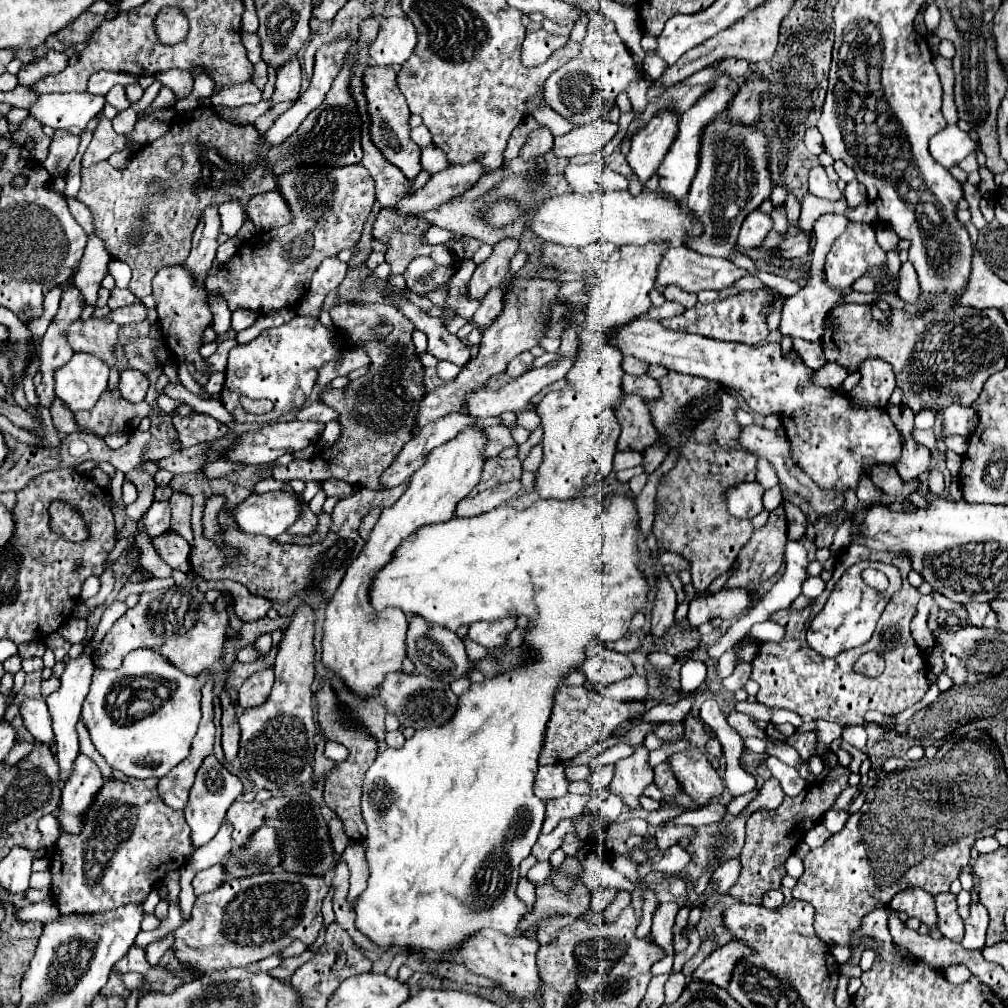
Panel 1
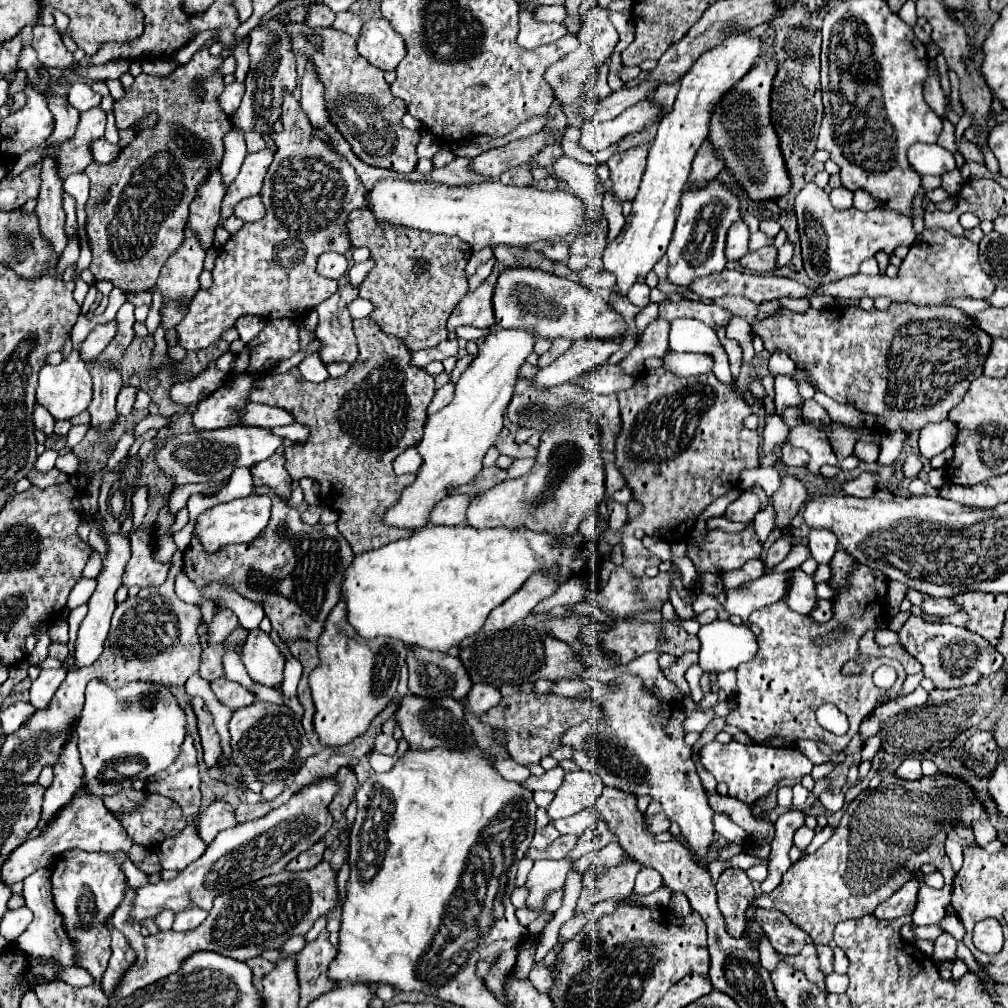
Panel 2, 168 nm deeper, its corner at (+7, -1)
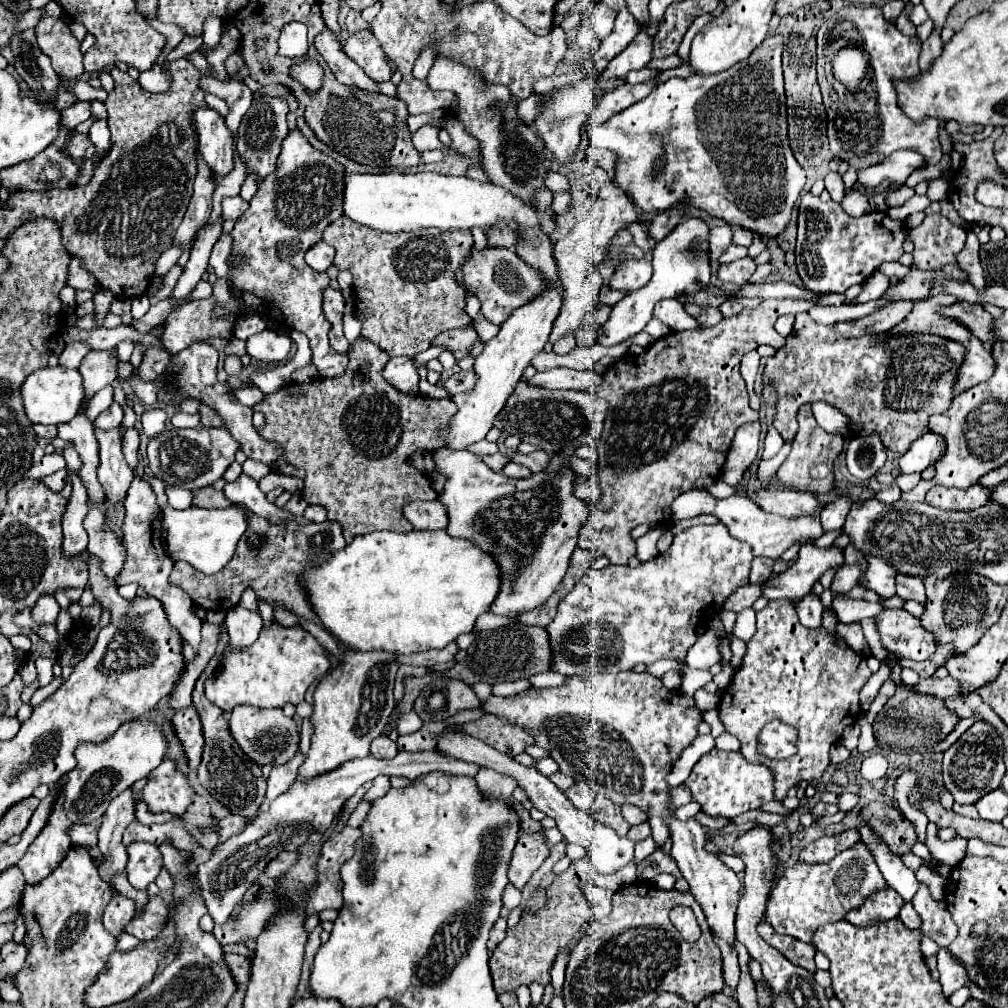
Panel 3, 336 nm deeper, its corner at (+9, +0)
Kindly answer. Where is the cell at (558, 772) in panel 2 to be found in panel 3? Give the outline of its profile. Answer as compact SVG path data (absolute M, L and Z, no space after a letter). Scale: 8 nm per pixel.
M480 767L478 773L474 775L476 783L478 783L478 791L482 791L486 797L496 797L496 799L510 799L512 791L518 787L518 783L502 773L494 773L486 767Z

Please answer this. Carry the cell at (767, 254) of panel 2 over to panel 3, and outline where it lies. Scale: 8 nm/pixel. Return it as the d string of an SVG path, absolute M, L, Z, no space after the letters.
M744 257L744 259L738 259L734 263L728 263L728 265L720 265L718 269L718 279L724 281L724 283L734 283L734 285L744 285L750 275L756 271L756 263L750 259L750 257Z

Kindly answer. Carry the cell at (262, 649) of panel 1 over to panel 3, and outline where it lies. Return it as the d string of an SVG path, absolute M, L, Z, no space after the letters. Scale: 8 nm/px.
M272 621L268 627L260 631L260 637L256 643L244 649L226 649L222 665L216 669L214 683L204 683L206 687L206 697L218 705L222 711L232 711L236 705L256 705L256 707L284 707L286 703L298 705L304 701L306 689L314 683L320 681L330 669L330 659L328 651L302 627L282 627L278 621Z

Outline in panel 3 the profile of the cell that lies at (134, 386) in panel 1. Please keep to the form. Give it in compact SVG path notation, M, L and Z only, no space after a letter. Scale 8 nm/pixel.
M112 403L104 413L100 413L96 419L94 419L94 425L102 431L110 431L110 429L116 429L120 423L122 423L122 417L124 417L124 411L118 403Z

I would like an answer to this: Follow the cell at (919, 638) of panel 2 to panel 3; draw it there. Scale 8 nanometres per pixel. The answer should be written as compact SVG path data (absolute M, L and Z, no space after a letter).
M884 609L876 615L876 629L880 633L882 645L896 657L908 657L914 661L924 661L936 649L934 637L918 625L918 619L904 609Z

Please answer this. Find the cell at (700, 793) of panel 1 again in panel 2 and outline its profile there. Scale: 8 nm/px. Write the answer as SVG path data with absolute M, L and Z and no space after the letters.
M624 674L614 680L620 690L612 696L598 698L600 706L608 710L608 722L604 726L592 726L592 722L582 722L564 734L564 744L574 748L572 760L588 772L598 772L606 786L616 786L628 790L636 796L648 794L652 800L662 802L662 810L668 820L680 826L686 836L692 854L706 862L706 850L712 842L712 816L714 810L708 802L708 792L696 774L692 762L692 750L684 744L684 712L678 704L660 702L650 694L640 678Z

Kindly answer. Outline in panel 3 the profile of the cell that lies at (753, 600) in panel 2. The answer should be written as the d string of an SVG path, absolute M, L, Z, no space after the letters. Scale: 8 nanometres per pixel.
M804 545L798 553L798 561L792 563L782 575L772 577L766 583L764 597L768 599L800 599L810 593L812 585L828 571L844 565L844 553L840 547L820 549L816 545Z

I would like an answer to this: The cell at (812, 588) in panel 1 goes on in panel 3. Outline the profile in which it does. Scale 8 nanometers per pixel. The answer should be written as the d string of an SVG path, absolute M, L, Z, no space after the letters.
M838 595L838 597L834 597L834 611L838 615L838 621L858 623L864 617L874 617L874 615L882 613L882 607L878 603L856 601L856 599L848 599L844 595Z

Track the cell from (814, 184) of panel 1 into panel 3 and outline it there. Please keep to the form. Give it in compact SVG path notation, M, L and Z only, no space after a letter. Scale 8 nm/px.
M806 193L798 209L798 241L796 241L796 267L798 275L808 291L826 295L826 293L844 293L848 287L864 283L882 263L898 261L902 257L902 243L906 239L906 225L902 221L890 219L886 213L866 213L862 217L850 217L840 203L828 201L822 203L820 197Z

